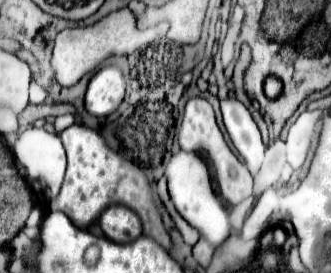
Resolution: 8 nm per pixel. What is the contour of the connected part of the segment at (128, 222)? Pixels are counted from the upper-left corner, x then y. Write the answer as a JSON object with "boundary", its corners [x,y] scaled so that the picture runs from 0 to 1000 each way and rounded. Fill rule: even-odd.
{"boundary":[[[378,751],[323,758],[299,795],[299,824],[305,824],[317,868],[347,890],[408,883],[426,861],[420,795]]]}

